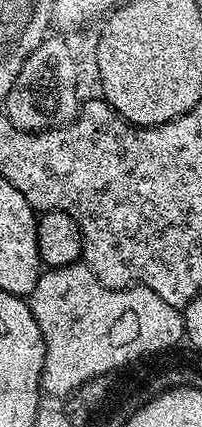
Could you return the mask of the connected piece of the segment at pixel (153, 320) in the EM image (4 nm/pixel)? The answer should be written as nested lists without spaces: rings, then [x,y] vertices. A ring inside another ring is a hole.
[[[85,263],[46,269],[42,278],[30,292],[28,304],[36,323],[42,332],[46,344],[46,358],[42,368],[41,388],[54,397],[69,398],[77,394],[81,385],[110,373],[113,369],[122,369],[149,353],[162,353],[170,349],[184,337],[181,312],[175,306],[164,303],[156,291],[136,285],[129,289],[109,289],[101,285],[98,277]]]

